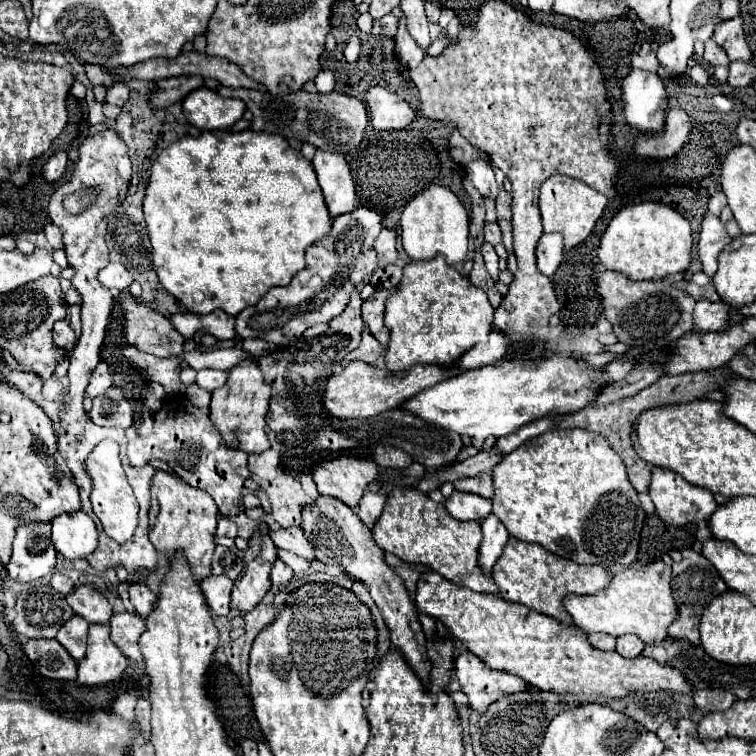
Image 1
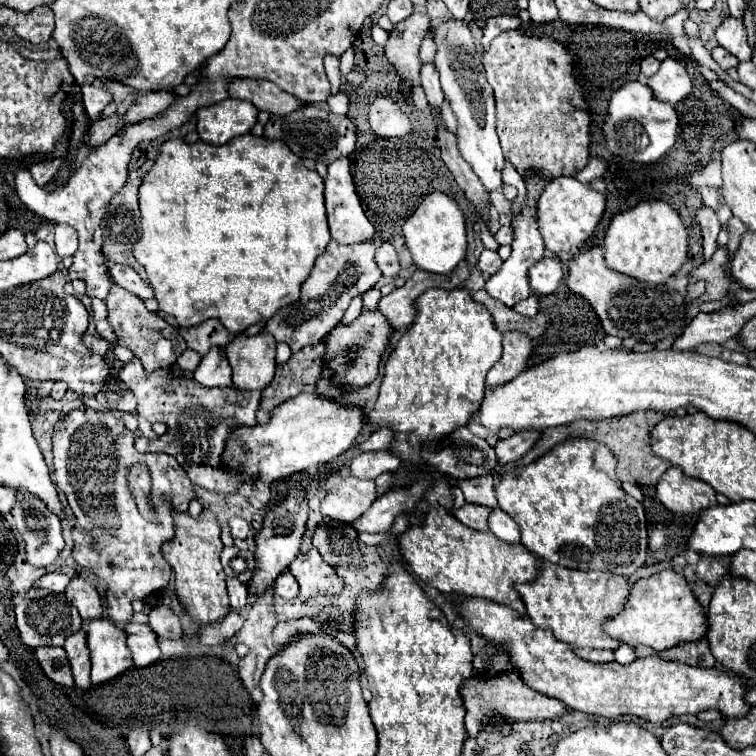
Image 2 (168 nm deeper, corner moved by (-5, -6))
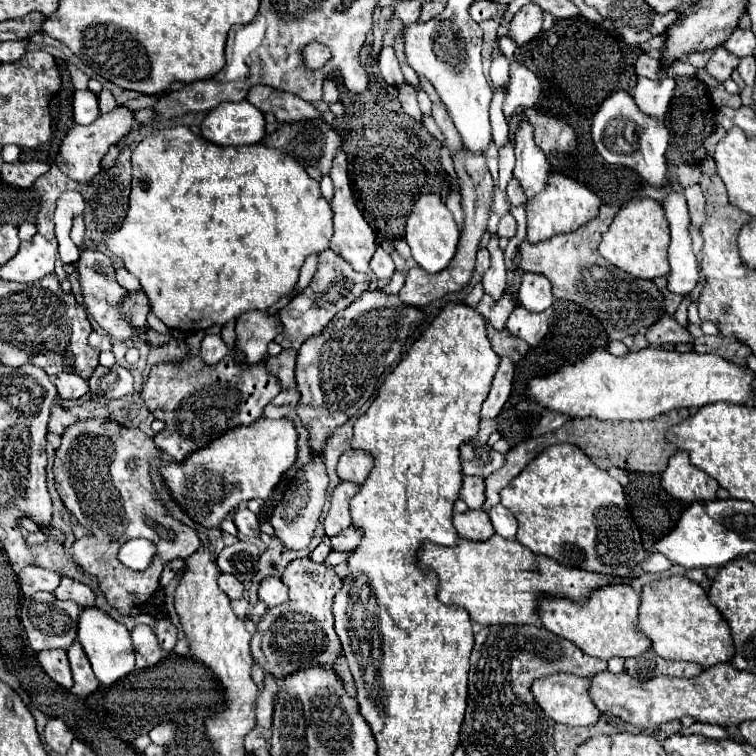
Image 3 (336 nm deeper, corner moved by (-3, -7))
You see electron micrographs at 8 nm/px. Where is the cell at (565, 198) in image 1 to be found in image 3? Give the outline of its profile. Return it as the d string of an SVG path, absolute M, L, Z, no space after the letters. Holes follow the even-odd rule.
M552 173L546 189L526 205L528 241L540 243L562 233L572 233L574 229L586 225L586 221L592 221L598 215L598 209L600 209L600 197L594 195L586 185L562 173Z

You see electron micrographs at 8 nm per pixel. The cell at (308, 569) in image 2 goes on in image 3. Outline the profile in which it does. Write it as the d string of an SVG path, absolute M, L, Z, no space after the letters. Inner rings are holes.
M306 557L294 559L286 567L282 581L290 587L290 599L286 605L272 607L256 625L256 633L252 637L252 657L264 673L272 673L278 679L310 665L334 667L334 659L340 655L342 647L334 631L332 599L342 589L342 579L336 575L334 567L314 563Z

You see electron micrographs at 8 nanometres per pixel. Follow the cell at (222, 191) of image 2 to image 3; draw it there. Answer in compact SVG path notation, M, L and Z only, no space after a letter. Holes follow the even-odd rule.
M176 125L172 129L156 129L148 137L144 137L132 153L132 191L130 191L130 209L118 231L114 231L106 245L108 249L120 257L126 269L138 277L146 297L150 299L152 313L160 317L168 329L178 329L184 333L194 333L200 329L208 329L212 325L226 325L228 321L238 319L246 311L268 311L282 297L296 293L300 267L308 255L318 255L330 245L332 237L332 211L328 201L320 193L320 185L306 173L302 165L298 165L284 149L270 149L264 143L258 145L242 145L242 147L218 147L204 137L194 135L188 127Z

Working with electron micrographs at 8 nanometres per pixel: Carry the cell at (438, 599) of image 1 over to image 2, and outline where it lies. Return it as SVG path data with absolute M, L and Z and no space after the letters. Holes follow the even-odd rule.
M464 600L456 604L460 616L492 644L502 646L512 664L518 668L524 682L538 692L552 698L560 698L570 710L598 714L608 720L632 714L642 720L662 724L672 716L698 714L702 710L718 710L726 718L744 718L750 712L750 704L744 700L748 682L744 676L732 674L722 668L692 668L686 664L666 662L652 654L648 658L634 660L628 666L618 662L592 664L578 658L568 644L556 640L552 632L536 628L528 616L518 616L508 606L498 606L488 600Z

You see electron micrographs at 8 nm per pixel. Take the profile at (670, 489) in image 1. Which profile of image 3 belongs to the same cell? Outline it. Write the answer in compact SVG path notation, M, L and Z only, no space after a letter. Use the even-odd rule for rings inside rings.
M684 451L670 457L668 469L662 473L662 489L684 503L714 501L718 483L704 471L696 469Z

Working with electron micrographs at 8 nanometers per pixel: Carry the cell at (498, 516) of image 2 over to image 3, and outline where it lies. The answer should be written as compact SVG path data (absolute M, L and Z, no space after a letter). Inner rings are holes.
M494 505L494 509L488 511L490 513L490 521L494 525L494 531L504 537L504 539L514 539L516 537L516 529L518 529L518 523L514 519L514 515L502 507L502 505Z

